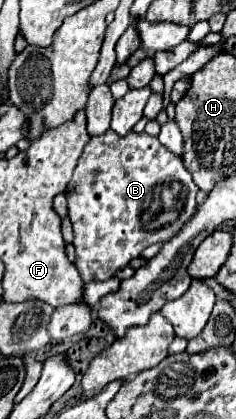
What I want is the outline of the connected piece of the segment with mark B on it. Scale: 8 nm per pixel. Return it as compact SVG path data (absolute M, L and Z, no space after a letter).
M108 130L102 136L90 138L64 194L68 200L68 216L74 228L74 248L78 258L76 268L82 280L86 282L108 280L114 276L116 270L126 268L130 260L138 258L146 246L172 240L198 208L198 202L196 202L198 186L192 182L192 176L188 174L188 170L184 170L182 160L172 156L158 142L158 138L148 136L146 132L144 134L130 132L124 138Z

